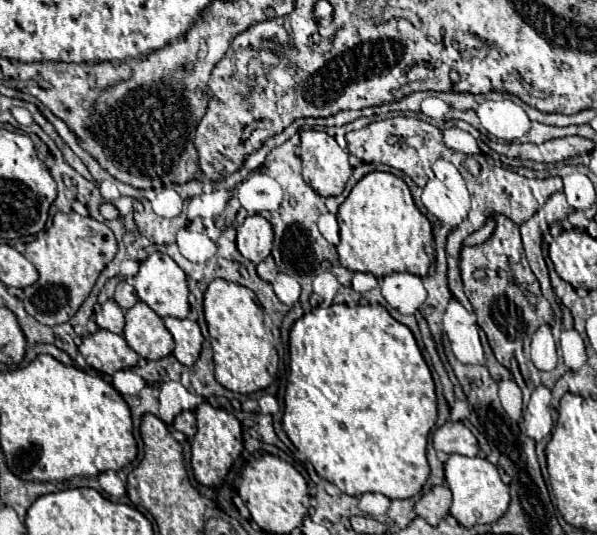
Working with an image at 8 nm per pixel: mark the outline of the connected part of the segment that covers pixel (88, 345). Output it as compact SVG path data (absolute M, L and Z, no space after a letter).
M98 330L96 334L88 334L78 350L94 370L104 374L114 374L124 368L134 368L140 358L126 344L124 336L108 330Z

